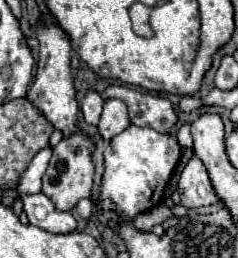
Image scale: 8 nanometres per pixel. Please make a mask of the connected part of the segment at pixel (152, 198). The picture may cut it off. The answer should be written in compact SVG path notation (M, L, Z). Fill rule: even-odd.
M130 125L110 141L104 153L104 177L100 193L100 221L116 223L120 217L134 219L136 215L156 207L164 199L164 187L180 159L182 147L170 133L156 133L154 129L142 129Z

